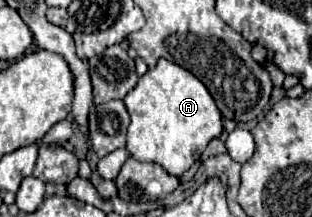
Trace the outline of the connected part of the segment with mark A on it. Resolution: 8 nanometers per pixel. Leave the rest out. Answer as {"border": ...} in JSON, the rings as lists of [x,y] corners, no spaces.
{"border":[[[165,58],[139,78],[137,86],[123,98],[123,102],[131,116],[127,152],[139,162],[161,164],[173,176],[181,176],[189,170],[205,146],[223,132],[221,112],[207,88],[191,72]]]}

